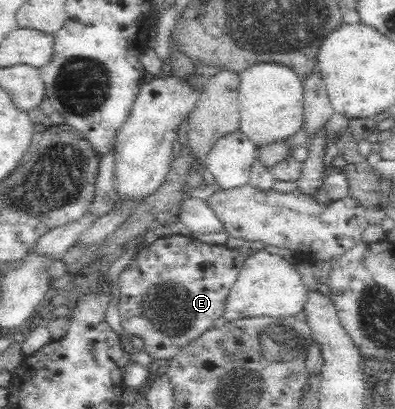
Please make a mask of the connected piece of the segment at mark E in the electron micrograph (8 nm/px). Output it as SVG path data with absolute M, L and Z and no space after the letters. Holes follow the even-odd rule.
M194 237L157 238L141 249L119 275L118 312L123 330L128 336L140 337L144 341L142 349L154 360L172 359L185 345L212 329L214 321L223 314L227 295L238 277L241 265L246 261L246 255L245 251L238 251L238 248L209 245ZM160 285L168 287L168 289L162 289L162 303L160 303L160 297L156 297L156 291Z

